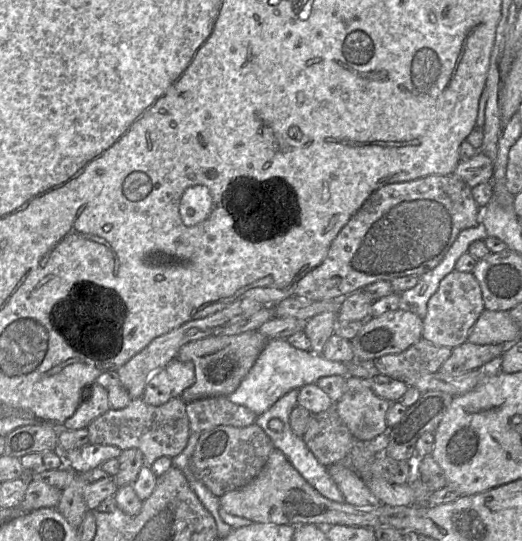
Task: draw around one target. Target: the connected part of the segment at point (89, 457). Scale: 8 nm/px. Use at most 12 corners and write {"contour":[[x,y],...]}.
{"contour":[[88,443],[62,454],[64,467],[89,475],[118,458],[115,446]]}

